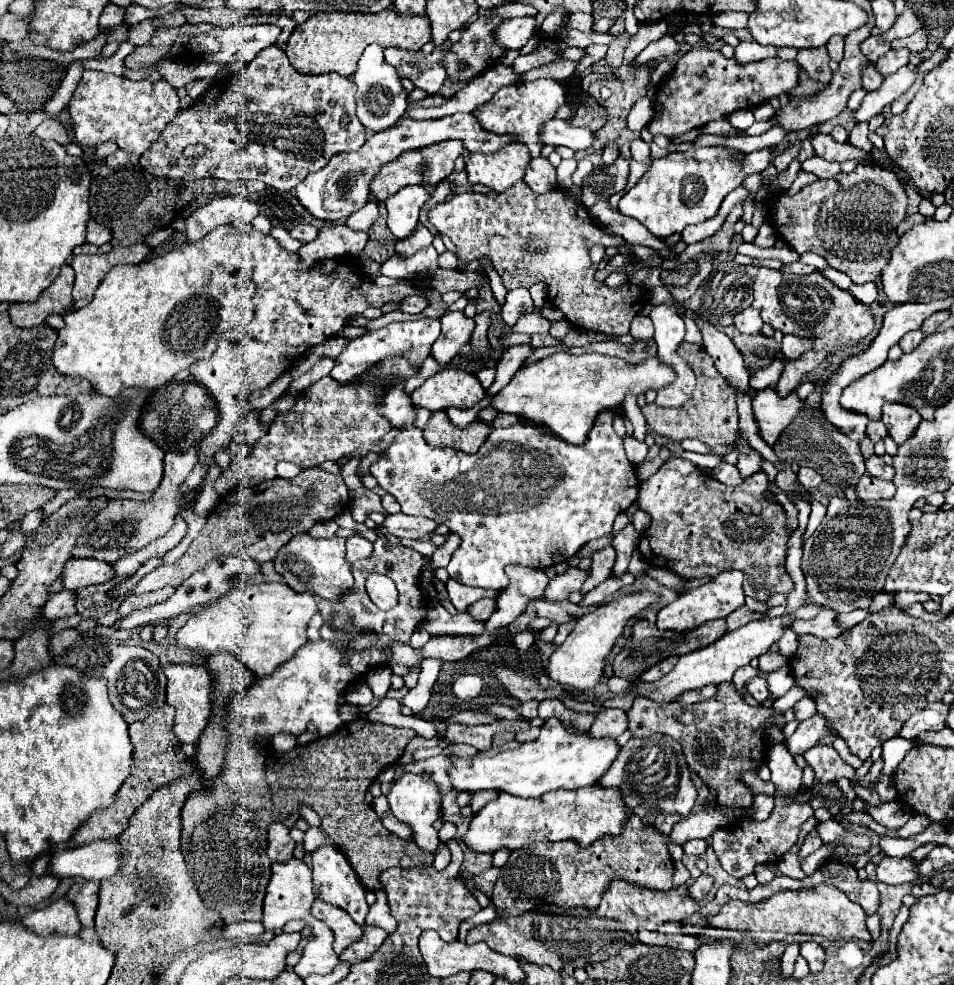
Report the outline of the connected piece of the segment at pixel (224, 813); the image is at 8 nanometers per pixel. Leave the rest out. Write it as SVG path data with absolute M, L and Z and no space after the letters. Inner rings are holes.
M355 719L337 733L305 747L297 745L289 753L281 755L267 749L267 783L269 787L273 785L273 803L253 791L229 791L221 775L209 789L193 793L181 811L181 851L203 903L219 911L227 925L235 921L261 921L265 887L271 877L271 863L265 859L267 825L283 823L293 827L299 819L299 803L309 805L321 817L323 831L333 839L335 847L347 855L367 889L379 887L377 877L383 869L427 865L431 853L419 851L413 841L393 837L365 801L365 793L379 771L395 763L415 735L413 729Z

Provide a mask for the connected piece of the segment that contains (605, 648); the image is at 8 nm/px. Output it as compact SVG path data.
M643 591L639 595L625 595L625 597L621 597L617 601L611 601L609 605L605 605L605 607L593 611L593 613L587 613L587 615L579 617L579 621L577 621L575 629L571 631L571 635L551 655L551 659L549 659L549 677L559 681L559 683L571 685L577 693L591 691L597 685L597 681L601 679L605 657L609 655L613 643L621 635L627 619L635 617L641 609L645 609L645 607L657 603L657 601L659 601L659 597L655 593Z

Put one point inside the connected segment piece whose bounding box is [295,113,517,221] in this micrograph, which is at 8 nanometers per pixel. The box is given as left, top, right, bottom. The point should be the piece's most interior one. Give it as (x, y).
(340, 188)

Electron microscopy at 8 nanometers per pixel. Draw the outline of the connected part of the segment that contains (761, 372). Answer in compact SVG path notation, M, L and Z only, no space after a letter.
M776 359L769 366L759 369L753 373L751 377L751 387L753 389L765 389L765 387L775 387L781 373L784 369L784 363L780 359Z

